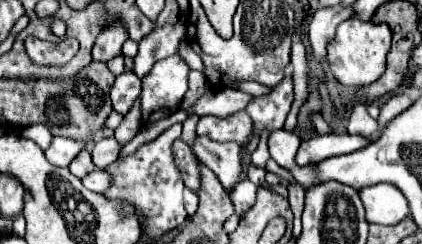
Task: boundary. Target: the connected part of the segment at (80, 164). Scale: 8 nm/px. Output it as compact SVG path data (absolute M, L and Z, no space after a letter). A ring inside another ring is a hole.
M84 148L76 158L74 162L70 164L70 172L76 176L76 178L84 178L86 174L90 174L94 170L94 164L92 164L92 158L90 158L90 150Z

